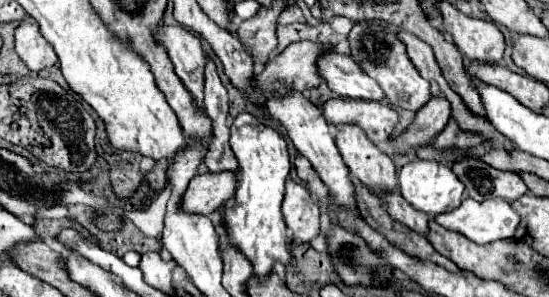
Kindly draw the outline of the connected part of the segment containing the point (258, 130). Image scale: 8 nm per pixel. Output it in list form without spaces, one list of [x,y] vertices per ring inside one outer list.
[[[240,113],[230,127],[230,147],[240,165],[240,185],[234,197],[234,205],[224,209],[226,235],[230,237],[230,245],[240,249],[240,253],[244,253],[252,263],[254,275],[258,279],[266,279],[278,261],[286,267],[294,263],[294,255],[286,241],[286,223],[280,213],[284,183],[290,173],[286,141],[278,129],[260,123],[256,115]]]

